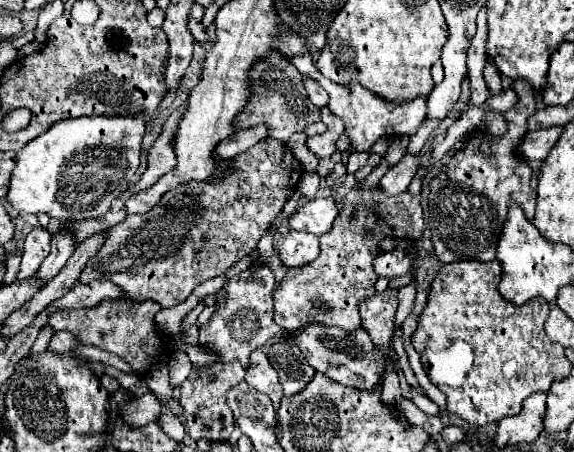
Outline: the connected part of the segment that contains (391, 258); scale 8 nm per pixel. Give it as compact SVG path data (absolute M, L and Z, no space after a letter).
M379 248L377 256L373 260L373 268L375 268L379 278L391 280L391 278L403 276L411 270L411 256L405 254L403 250L397 250L397 248L393 248L389 252Z

